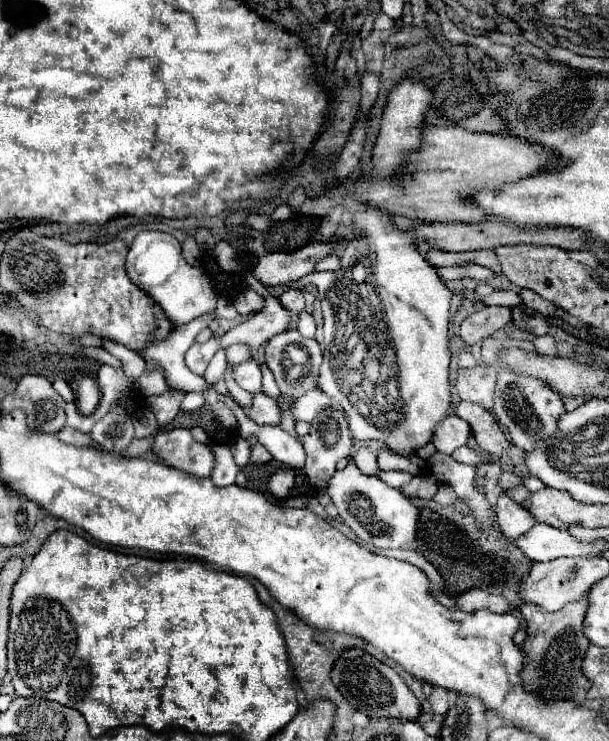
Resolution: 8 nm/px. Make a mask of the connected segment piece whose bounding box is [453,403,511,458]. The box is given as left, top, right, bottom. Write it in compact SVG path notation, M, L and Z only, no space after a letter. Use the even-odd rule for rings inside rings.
M459 403L457 407L453 405L453 413L461 415L471 425L477 445L481 447L484 454L499 458L511 447L511 443L503 435L497 417L491 411L473 403Z

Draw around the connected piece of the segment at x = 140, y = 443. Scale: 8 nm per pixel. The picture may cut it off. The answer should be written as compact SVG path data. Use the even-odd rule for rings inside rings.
M149 435L145 439L133 439L133 443L125 451L121 451L121 455L123 457L145 457L151 451L153 441L155 441L155 435Z

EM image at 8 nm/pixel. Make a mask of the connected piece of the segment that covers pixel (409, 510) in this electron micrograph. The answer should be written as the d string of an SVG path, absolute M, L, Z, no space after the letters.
M349 457L349 465L343 471L337 471L327 483L327 495L335 503L343 523L361 539L361 537L375 537L377 549L411 549L417 551L419 547L419 513L417 507L405 497L399 489L385 485L379 477L363 475L353 459Z

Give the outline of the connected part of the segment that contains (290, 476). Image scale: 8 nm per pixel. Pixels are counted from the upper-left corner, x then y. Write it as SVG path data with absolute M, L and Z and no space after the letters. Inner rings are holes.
M283 469L283 471L277 471L271 479L269 479L269 491L279 497L279 499L285 499L289 489L293 487L295 483L295 473L291 469Z

